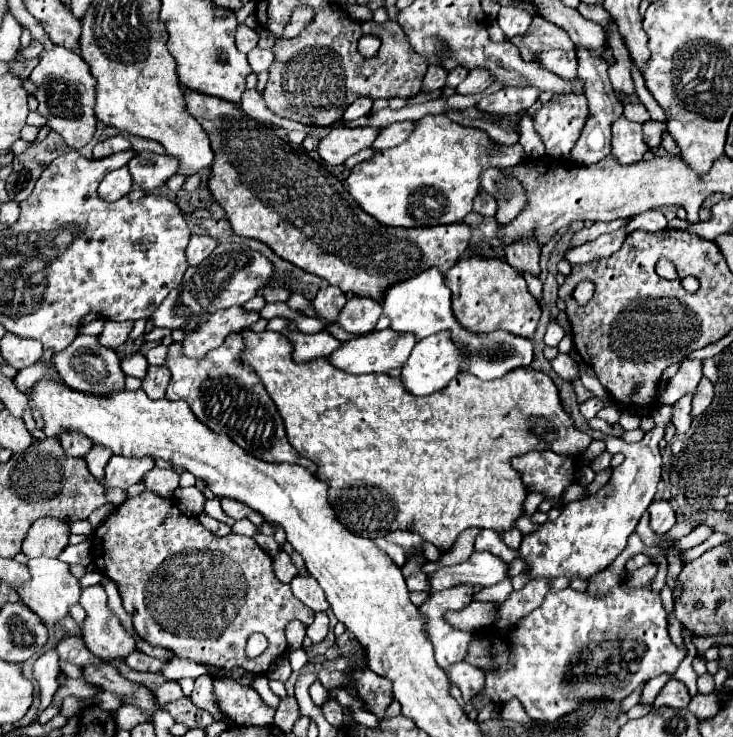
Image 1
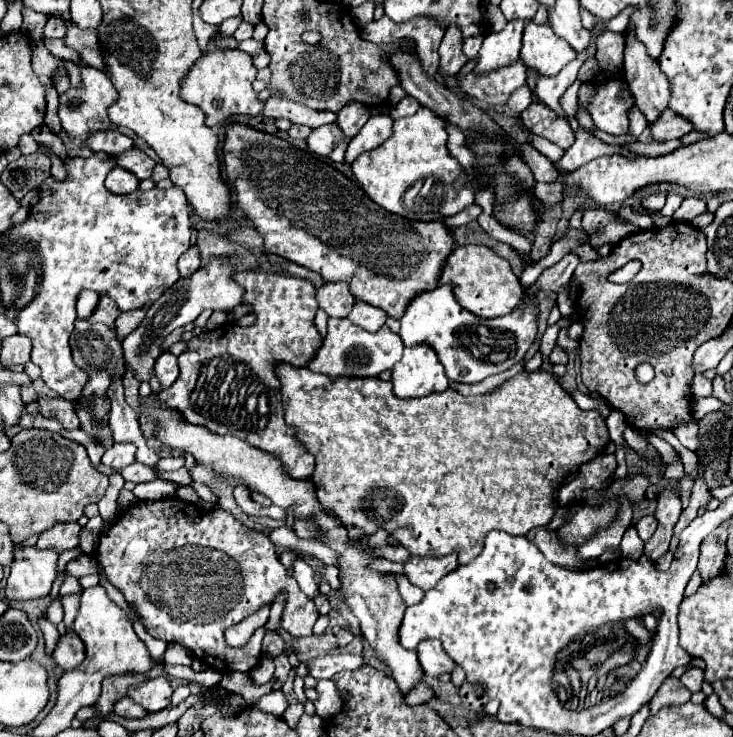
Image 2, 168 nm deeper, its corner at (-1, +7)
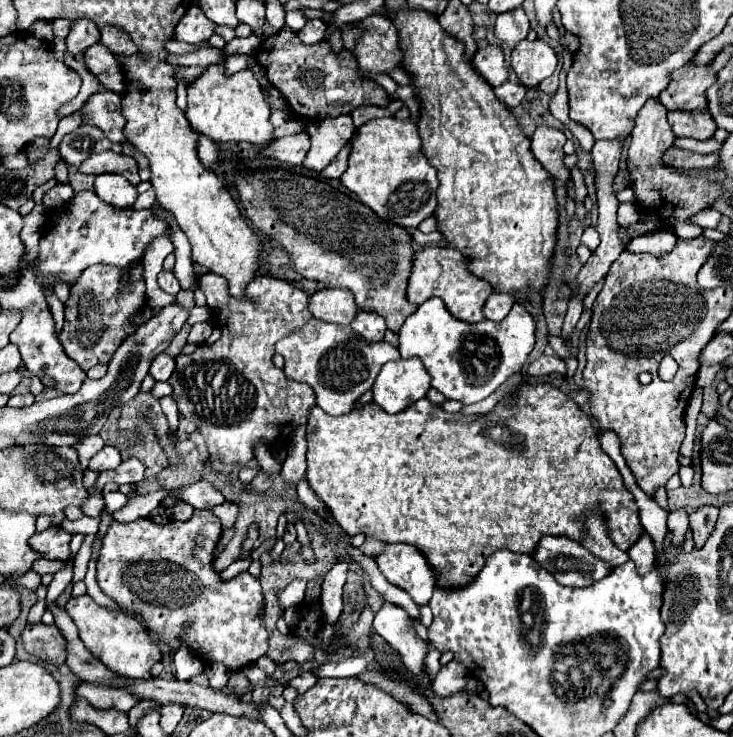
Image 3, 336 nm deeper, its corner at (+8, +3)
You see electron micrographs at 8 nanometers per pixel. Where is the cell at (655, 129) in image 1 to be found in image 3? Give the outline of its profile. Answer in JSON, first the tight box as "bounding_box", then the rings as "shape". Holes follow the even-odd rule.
{"bounding_box":[667,111,717,139],"shape":[[[671,111],[667,113],[667,121],[677,137],[693,137],[693,139],[709,139],[717,129],[715,121],[709,113],[687,113],[687,111]]]}

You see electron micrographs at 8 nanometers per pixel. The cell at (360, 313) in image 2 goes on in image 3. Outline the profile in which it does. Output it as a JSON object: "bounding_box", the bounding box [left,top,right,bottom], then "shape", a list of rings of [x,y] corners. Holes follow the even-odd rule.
{"bounding_box":[351,311,385,341],"shape":[[[359,311],[351,323],[351,327],[363,335],[367,341],[381,341],[383,333],[385,333],[385,319],[381,315],[375,313],[367,313],[367,311]]]}

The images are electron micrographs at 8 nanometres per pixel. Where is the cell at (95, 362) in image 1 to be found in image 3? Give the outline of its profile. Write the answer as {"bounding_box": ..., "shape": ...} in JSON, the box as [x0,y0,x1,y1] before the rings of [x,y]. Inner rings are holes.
{"bounding_box":[59,265,145,369],"shape":[[[93,265],[83,271],[83,275],[71,285],[71,299],[65,305],[65,325],[61,329],[59,341],[75,363],[81,369],[91,369],[101,363],[109,363],[115,349],[121,341],[135,331],[127,319],[141,311],[145,305],[145,281],[143,281],[143,265],[135,265],[131,269],[131,287],[119,287],[119,269],[109,265]]]}

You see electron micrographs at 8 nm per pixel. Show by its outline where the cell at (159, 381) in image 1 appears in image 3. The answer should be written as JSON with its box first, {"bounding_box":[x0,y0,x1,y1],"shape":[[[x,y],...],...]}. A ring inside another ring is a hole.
{"bounding_box":[149,355,175,381],"shape":[[[157,355],[151,363],[151,369],[149,369],[149,375],[155,379],[155,381],[167,381],[171,377],[175,369],[175,359],[169,357],[169,355]]]}

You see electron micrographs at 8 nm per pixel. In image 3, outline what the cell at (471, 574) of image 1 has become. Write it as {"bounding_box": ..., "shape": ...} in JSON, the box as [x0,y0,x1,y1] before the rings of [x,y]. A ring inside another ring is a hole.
{"bounding_box":[377,545,437,605],"shape":[[[387,545],[377,557],[377,565],[385,579],[411,595],[417,605],[425,605],[431,599],[431,591],[437,583],[437,571],[427,567],[423,553],[409,545]]]}

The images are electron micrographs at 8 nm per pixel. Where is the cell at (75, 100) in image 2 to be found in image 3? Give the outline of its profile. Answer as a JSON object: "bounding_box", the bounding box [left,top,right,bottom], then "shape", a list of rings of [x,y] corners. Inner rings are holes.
{"bounding_box":[77,91,125,141],"shape":[[[99,91],[89,97],[89,101],[77,111],[83,123],[91,123],[99,127],[107,139],[111,141],[125,141],[123,125],[125,119],[121,115],[121,97],[113,91]]]}

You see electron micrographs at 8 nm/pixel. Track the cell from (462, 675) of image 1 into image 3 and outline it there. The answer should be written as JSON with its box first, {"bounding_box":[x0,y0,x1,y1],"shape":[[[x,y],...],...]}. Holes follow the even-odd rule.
{"bounding_box":[373,603,427,675],"shape":[[[383,603],[383,607],[377,611],[373,629],[395,649],[399,651],[403,665],[409,673],[421,675],[425,669],[425,657],[427,657],[427,641],[417,635],[417,631],[411,625],[411,619],[407,611],[393,603]]]}

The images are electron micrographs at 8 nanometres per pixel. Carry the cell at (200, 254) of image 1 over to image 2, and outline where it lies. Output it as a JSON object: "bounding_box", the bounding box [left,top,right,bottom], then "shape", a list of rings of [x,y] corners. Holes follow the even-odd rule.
{"bounding_box":[178,247,200,277],"shape":[[[190,247],[188,251],[184,251],[178,259],[178,271],[180,271],[180,277],[190,277],[196,269],[200,267],[200,253],[198,253],[198,247]]]}

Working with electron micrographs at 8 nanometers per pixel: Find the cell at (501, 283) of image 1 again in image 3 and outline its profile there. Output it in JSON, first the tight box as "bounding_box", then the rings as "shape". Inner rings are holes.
{"bounding_box":[407,247,493,323],"shape":[[[425,247],[419,253],[415,253],[413,271],[409,277],[409,287],[407,287],[407,299],[411,303],[421,305],[429,297],[441,297],[453,317],[467,321],[467,323],[479,323],[479,321],[485,321],[483,305],[491,293],[493,293],[491,283],[475,277],[469,271],[469,259],[459,249],[455,249],[455,247]]]}

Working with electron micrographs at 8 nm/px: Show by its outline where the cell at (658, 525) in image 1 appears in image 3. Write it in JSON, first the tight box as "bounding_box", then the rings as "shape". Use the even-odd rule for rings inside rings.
{"bounding_box":[627,531,655,575],"shape":[[[647,531],[641,533],[639,541],[635,541],[635,545],[627,553],[641,575],[655,569],[655,547],[653,547],[653,539],[649,537]]]}

